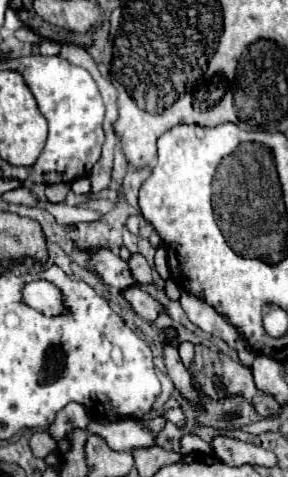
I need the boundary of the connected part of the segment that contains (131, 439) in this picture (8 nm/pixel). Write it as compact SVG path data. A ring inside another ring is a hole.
M123 418L117 422L97 422L91 420L87 426L89 434L103 436L111 450L133 450L133 448L149 448L153 446L153 436L141 428L133 418Z

